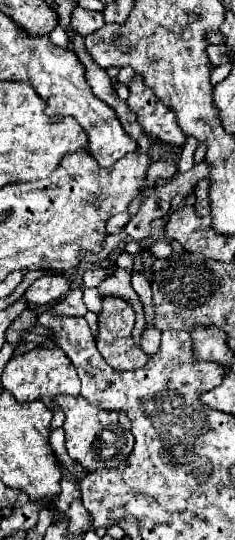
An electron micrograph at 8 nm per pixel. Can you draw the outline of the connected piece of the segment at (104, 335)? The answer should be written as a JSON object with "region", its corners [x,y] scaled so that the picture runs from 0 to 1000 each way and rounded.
{"region":[[[438,552],[438,570],[413,585],[413,644],[464,678],[489,685],[566,685],[626,674],[626,656],[566,633],[557,622],[523,622],[515,611],[566,611],[574,574],[523,552]]]}

